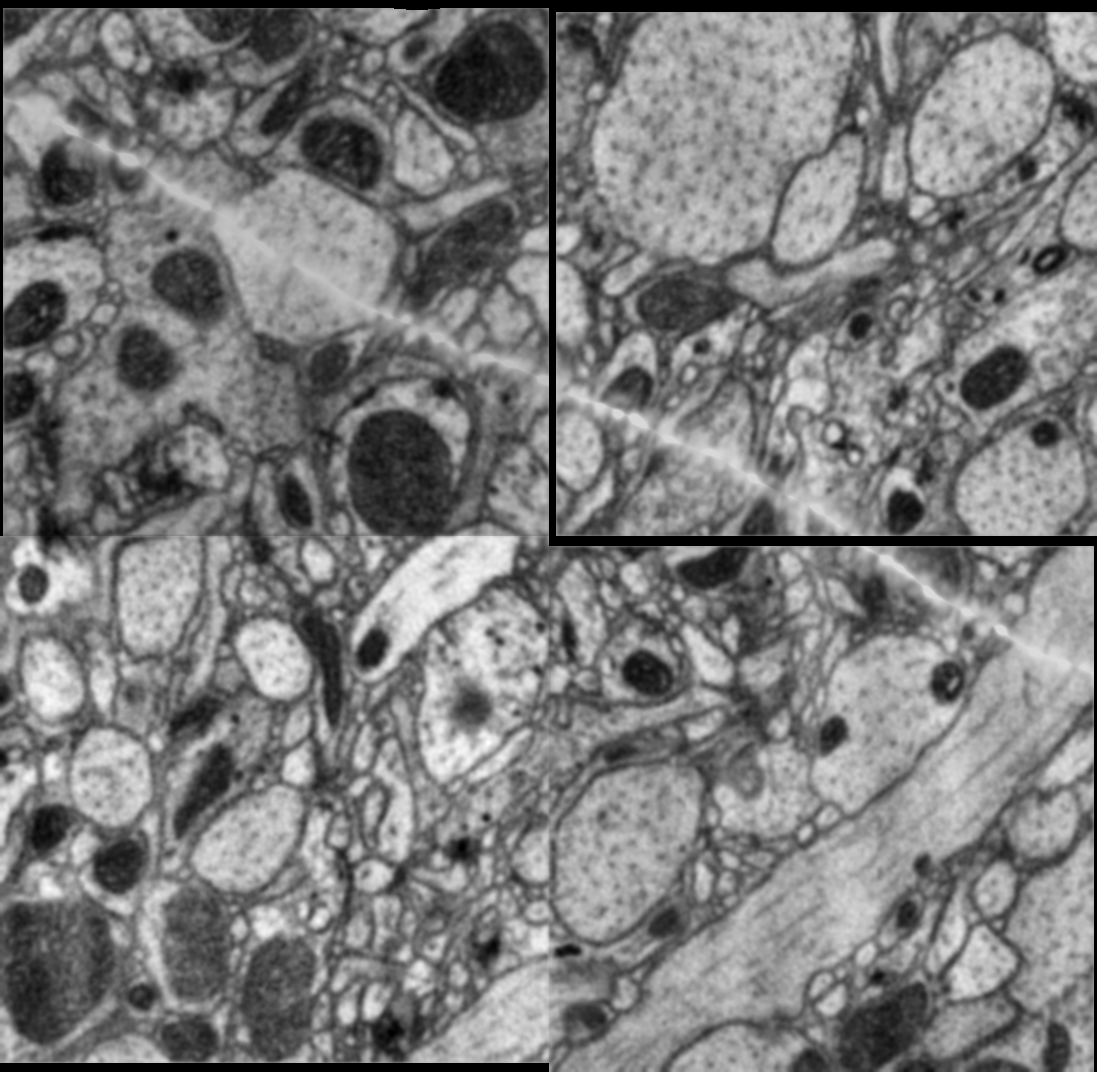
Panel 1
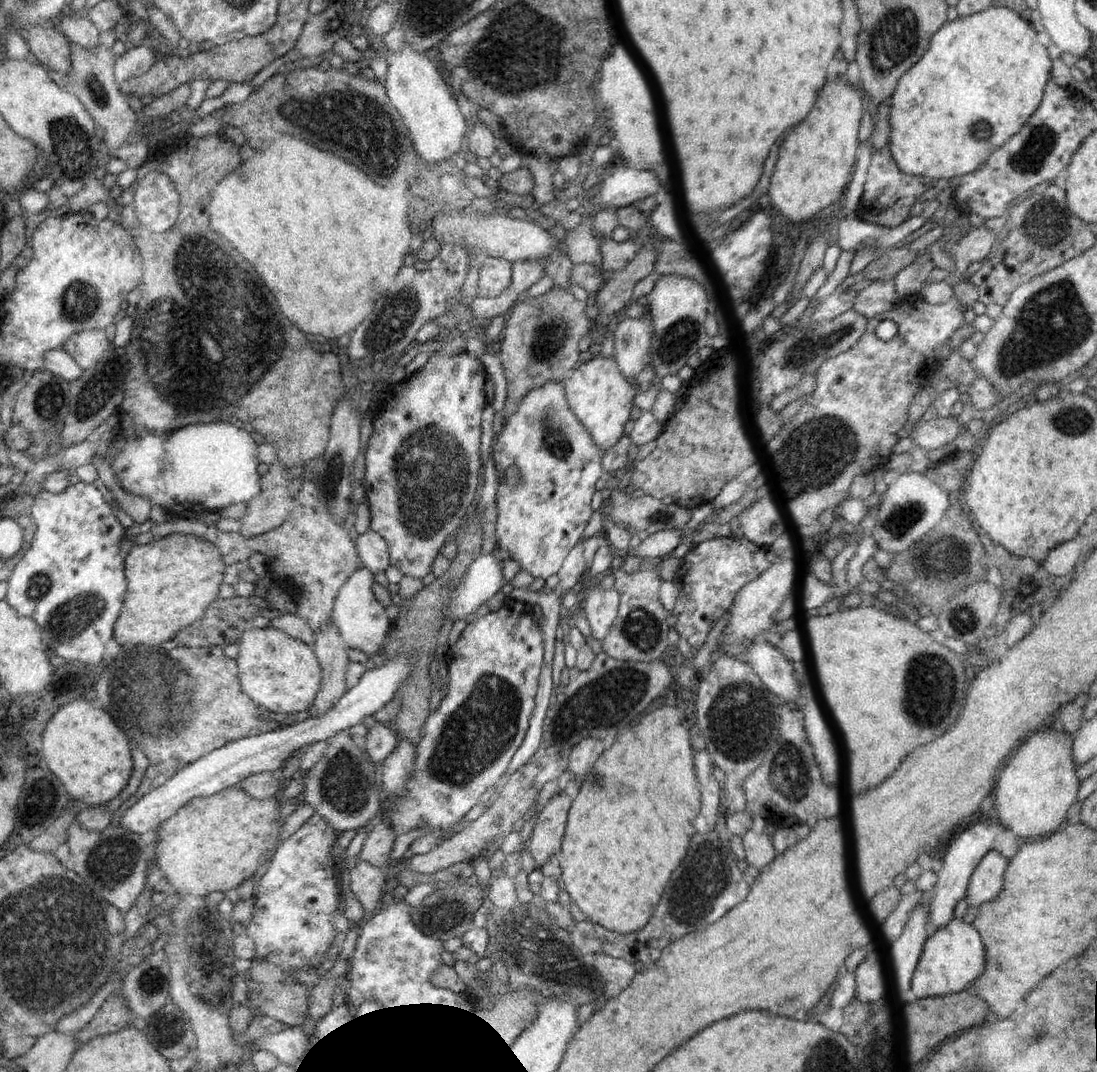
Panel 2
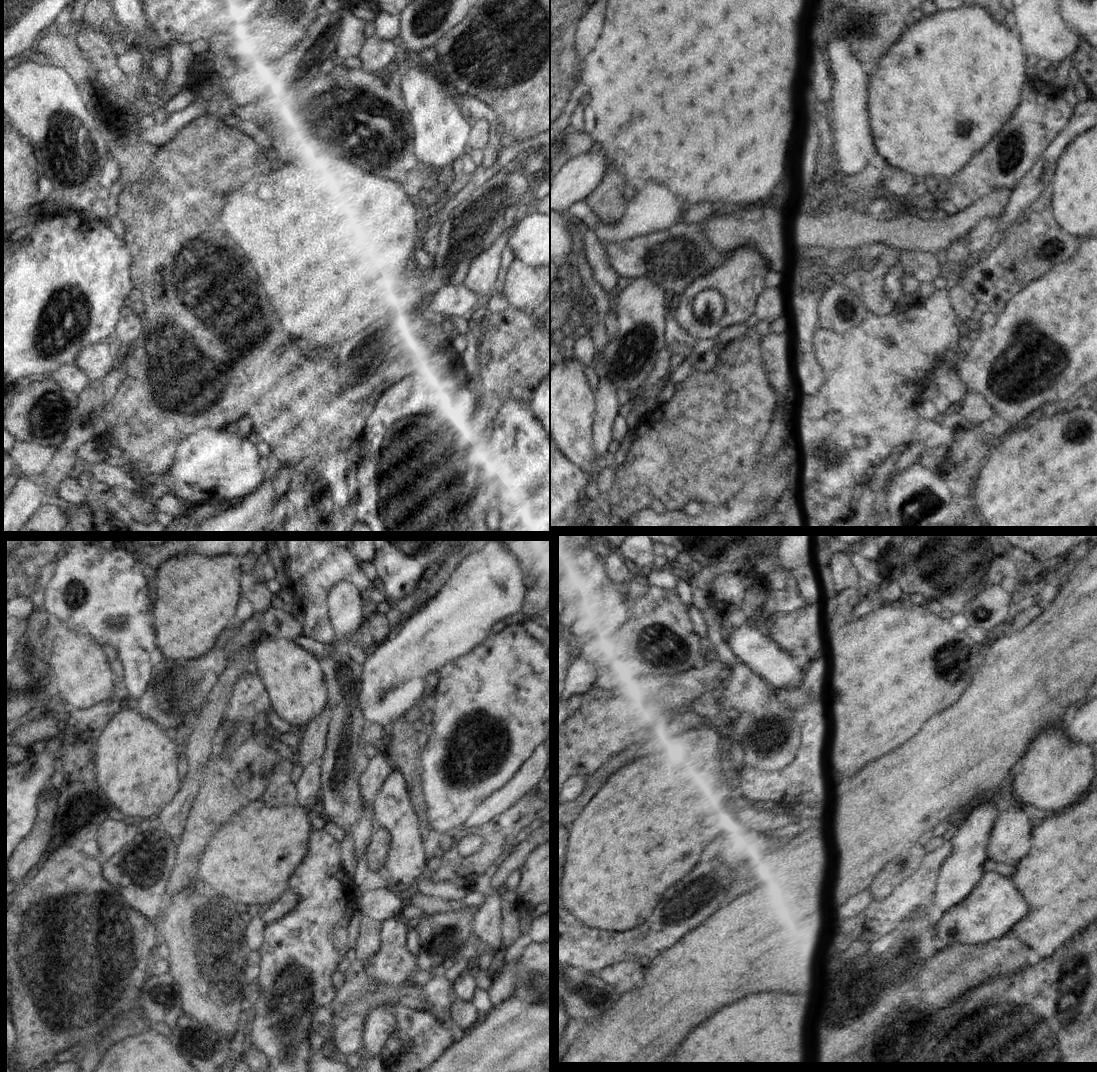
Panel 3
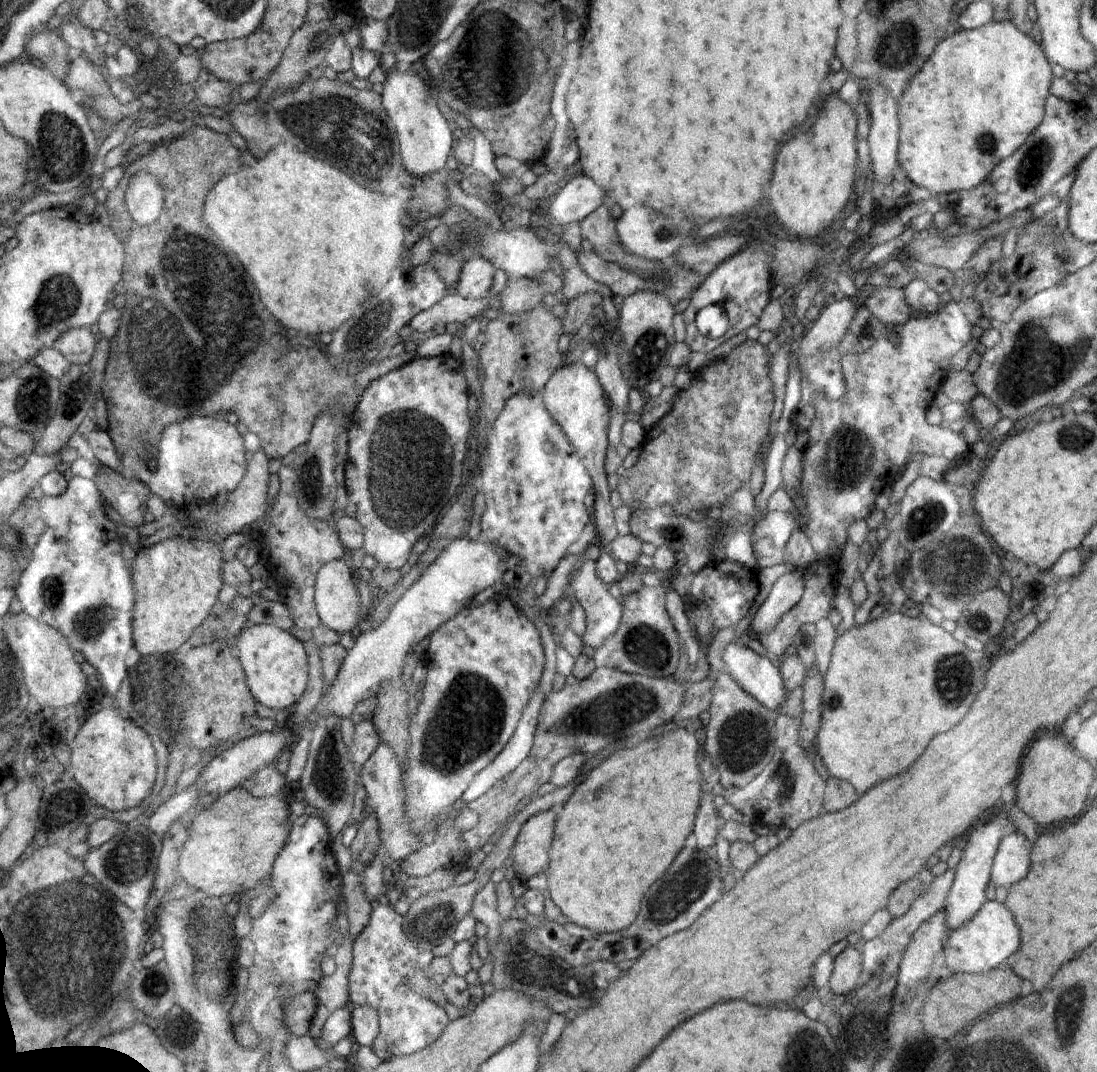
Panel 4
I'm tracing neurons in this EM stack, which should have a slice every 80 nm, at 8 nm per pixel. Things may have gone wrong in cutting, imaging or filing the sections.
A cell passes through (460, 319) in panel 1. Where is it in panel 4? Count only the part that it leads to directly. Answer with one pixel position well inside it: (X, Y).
(477, 276)

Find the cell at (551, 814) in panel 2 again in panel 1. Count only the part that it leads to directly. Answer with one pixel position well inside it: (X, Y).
(533, 863)

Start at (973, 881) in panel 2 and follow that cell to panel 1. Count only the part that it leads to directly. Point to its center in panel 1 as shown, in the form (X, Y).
(995, 891)

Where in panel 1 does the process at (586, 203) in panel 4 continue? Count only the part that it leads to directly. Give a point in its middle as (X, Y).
(563, 238)

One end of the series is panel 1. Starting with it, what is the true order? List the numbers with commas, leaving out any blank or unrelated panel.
1, 3, 4, 2

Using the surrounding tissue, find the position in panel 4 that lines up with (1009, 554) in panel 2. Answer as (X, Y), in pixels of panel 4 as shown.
(1017, 560)

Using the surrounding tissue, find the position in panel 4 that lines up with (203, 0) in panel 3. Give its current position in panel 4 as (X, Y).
(187, 4)

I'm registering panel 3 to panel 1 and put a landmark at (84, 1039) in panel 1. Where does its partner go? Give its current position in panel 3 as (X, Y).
(103, 1035)

